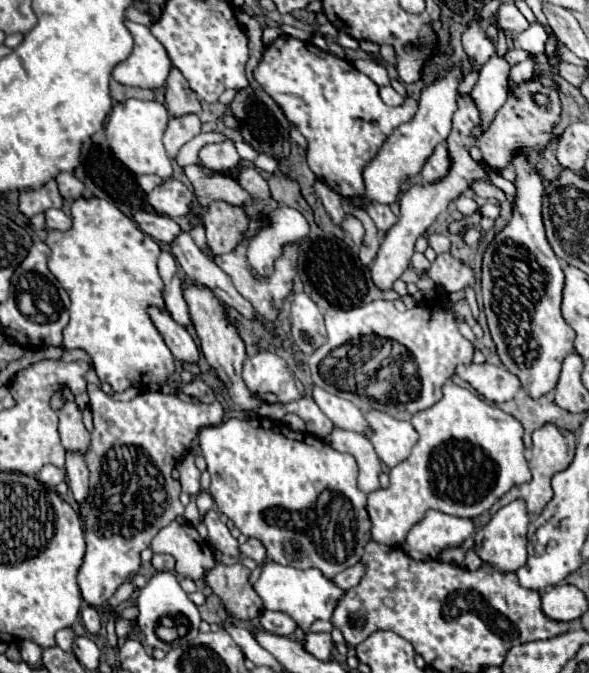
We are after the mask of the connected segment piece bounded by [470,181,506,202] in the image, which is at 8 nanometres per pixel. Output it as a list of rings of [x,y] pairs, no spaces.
[[[474,182],[472,186],[472,192],[482,198],[496,198],[498,202],[504,202],[506,200],[506,194],[501,189],[494,186],[491,182]]]

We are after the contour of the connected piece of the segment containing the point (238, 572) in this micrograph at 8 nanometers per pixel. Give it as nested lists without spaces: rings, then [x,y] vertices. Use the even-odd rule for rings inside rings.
[[[216,566],[204,580],[238,620],[250,620],[262,612],[262,600],[250,584],[246,566]]]

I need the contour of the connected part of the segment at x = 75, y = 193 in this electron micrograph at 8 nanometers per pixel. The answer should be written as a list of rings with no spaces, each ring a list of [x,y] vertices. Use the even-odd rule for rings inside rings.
[[[60,172],[56,176],[58,186],[60,186],[60,194],[64,196],[64,200],[72,202],[76,198],[80,198],[84,194],[84,184],[72,174],[72,172]]]

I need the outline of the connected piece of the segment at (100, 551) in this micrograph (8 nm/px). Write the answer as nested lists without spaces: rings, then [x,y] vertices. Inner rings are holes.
[[[88,384],[88,396],[90,396],[90,410],[94,416],[92,444],[88,454],[84,456],[90,470],[90,496],[86,504],[80,506],[80,516],[86,526],[84,538],[88,548],[82,570],[78,572],[78,586],[82,598],[90,606],[108,612],[110,596],[118,590],[118,586],[124,580],[128,580],[138,572],[140,552],[150,546],[150,540],[162,526],[170,524],[176,516],[184,512],[184,506],[180,502],[180,482],[172,480],[172,470],[184,458],[192,440],[198,436],[200,428],[216,426],[222,422],[224,408],[218,400],[212,404],[202,404],[184,400],[180,396],[170,396],[164,392],[144,392],[128,402],[118,402],[112,400],[94,384]]]

